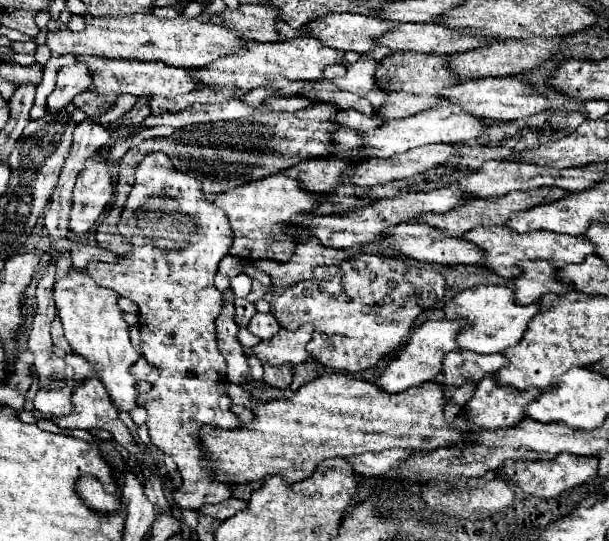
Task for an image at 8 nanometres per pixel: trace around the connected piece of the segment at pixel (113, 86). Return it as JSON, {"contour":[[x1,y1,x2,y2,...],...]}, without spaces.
{"contour":[[77,57,81,63,85,63,93,75,93,91,85,91,73,99,75,107,85,111,89,117,103,115,121,93,131,93,135,97,149,97,149,95,163,95,163,97,177,97,187,95,197,89,205,89,199,79,195,79,195,69,185,67,167,67,165,63,139,63,135,59,103,59,103,57]]}

